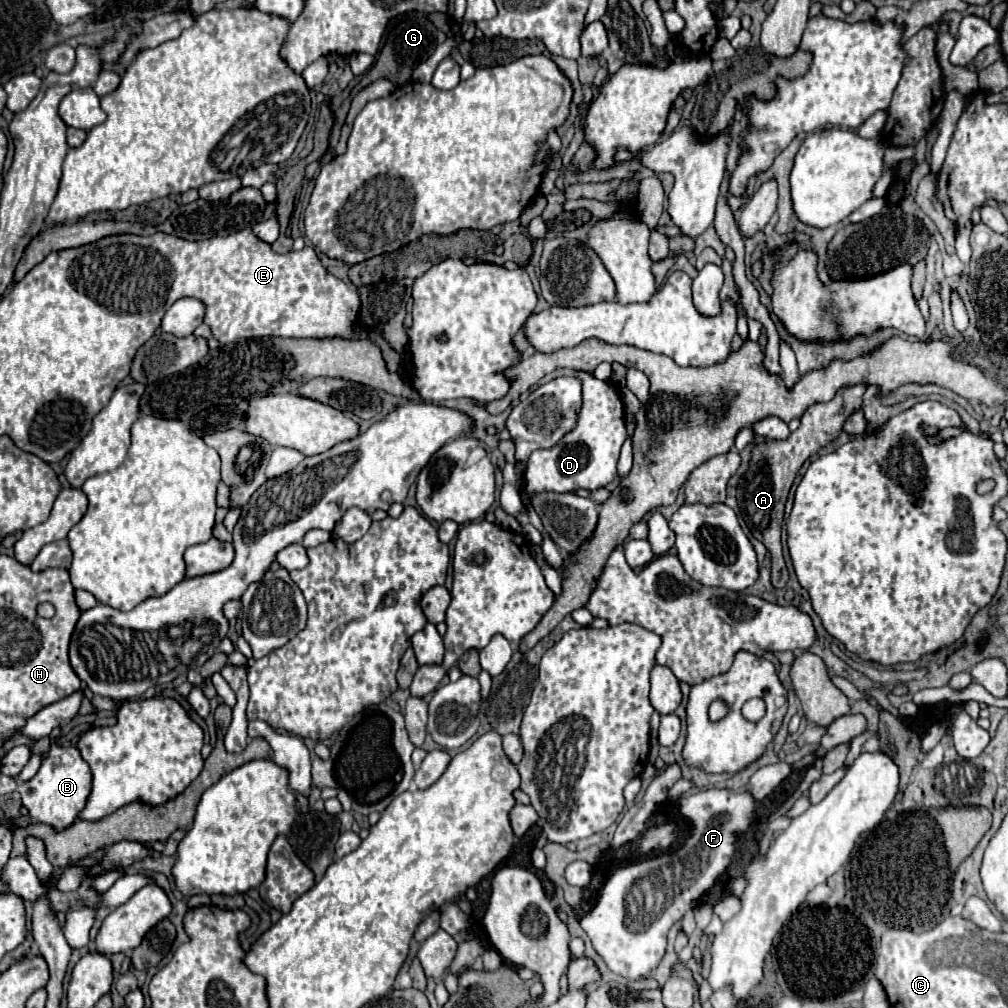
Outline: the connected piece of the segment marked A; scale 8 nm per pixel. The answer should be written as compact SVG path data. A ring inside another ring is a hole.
M866 384L844 386L844 388L838 390L838 394L832 400L812 404L804 412L800 428L796 432L792 432L786 440L782 440L782 442L780 440L764 440L764 442L752 446L750 464L748 464L748 470L744 472L744 476L738 482L736 500L738 500L740 516L748 524L752 536L758 538L760 542L764 542L764 546L770 552L774 588L784 588L784 584L788 580L788 570L786 570L786 564L784 564L782 544L780 544L780 530L782 530L784 504L786 504L790 486L792 486L798 470L802 468L802 464L812 454L816 454L822 446L832 442L840 434L846 418L860 408L864 390L866 390Z

